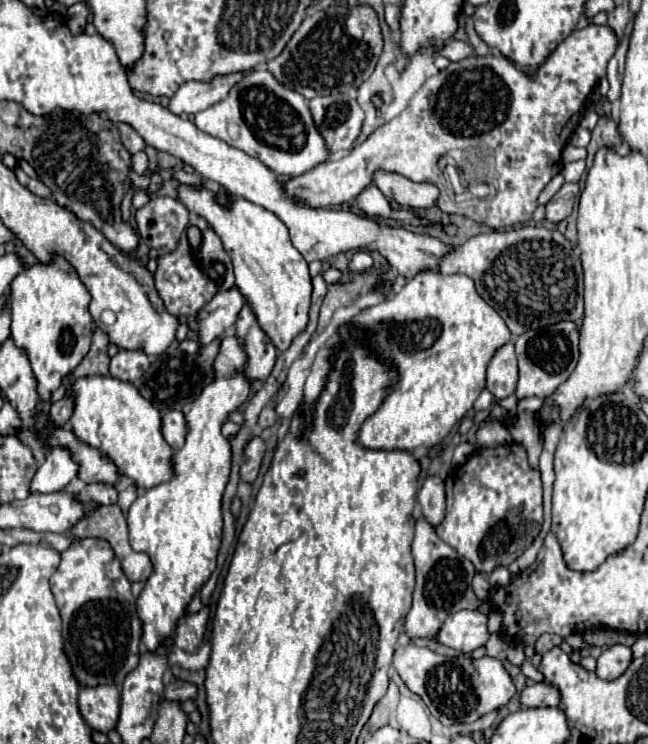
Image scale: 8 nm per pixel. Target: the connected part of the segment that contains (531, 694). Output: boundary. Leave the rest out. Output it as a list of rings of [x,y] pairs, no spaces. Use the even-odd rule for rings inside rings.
[[[538,682],[532,686],[526,686],[520,692],[520,708],[546,708],[546,706],[558,706],[558,690],[546,682]]]

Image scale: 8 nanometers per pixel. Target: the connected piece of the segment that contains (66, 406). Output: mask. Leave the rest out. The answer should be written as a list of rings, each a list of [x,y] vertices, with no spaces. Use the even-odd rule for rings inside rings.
[[[66,392],[66,396],[64,396],[60,402],[52,404],[52,408],[50,408],[52,424],[66,426],[66,422],[68,422],[68,418],[70,418],[70,414],[72,414],[72,398],[70,398],[70,394]]]

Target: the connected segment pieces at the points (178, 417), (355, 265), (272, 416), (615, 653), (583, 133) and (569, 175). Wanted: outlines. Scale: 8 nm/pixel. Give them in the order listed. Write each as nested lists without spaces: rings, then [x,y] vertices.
[[[168,412],[162,418],[162,436],[172,446],[172,450],[180,450],[186,436],[186,424],[184,424],[184,412]]]
[[[356,252],[354,258],[350,260],[350,270],[352,270],[354,274],[360,274],[360,272],[368,270],[370,266],[372,266],[372,258],[370,258],[368,252]]]
[[[268,404],[264,410],[262,410],[262,414],[260,414],[260,418],[258,418],[258,426],[260,428],[270,428],[274,422],[276,422],[276,410]]]
[[[614,644],[600,654],[596,674],[604,680],[614,680],[628,668],[630,662],[632,662],[632,650],[628,646]]]
[[[578,126],[571,136],[570,143],[577,147],[586,147],[591,139],[591,132],[581,126]]]
[[[582,160],[570,162],[570,164],[562,166],[562,176],[566,178],[566,182],[578,182],[582,172],[584,172],[584,162]]]

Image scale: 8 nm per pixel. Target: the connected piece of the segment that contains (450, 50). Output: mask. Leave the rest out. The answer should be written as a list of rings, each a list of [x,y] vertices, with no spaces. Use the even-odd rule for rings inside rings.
[[[450,40],[440,54],[446,56],[448,60],[452,60],[452,62],[458,62],[458,60],[464,60],[464,58],[468,58],[468,56],[474,56],[474,48],[472,48],[468,42]]]

